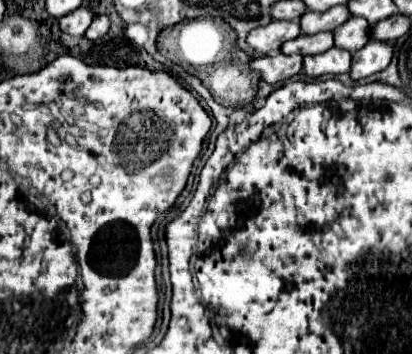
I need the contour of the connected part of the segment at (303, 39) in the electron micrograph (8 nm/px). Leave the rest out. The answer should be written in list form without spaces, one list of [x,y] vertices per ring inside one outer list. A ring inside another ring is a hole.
[[[323,31],[323,33],[315,33],[315,35],[299,35],[297,39],[283,43],[281,51],[287,55],[293,55],[293,53],[317,55],[317,53],[323,53],[331,47],[333,47],[333,33]]]

